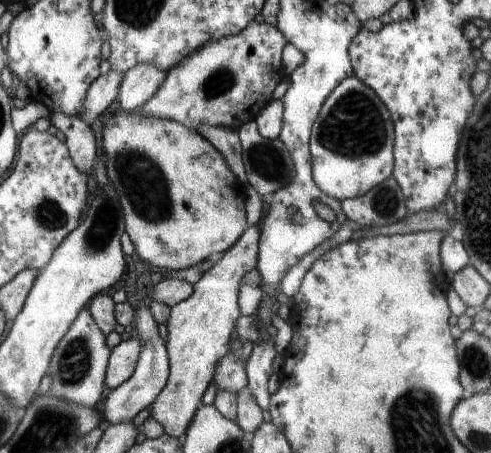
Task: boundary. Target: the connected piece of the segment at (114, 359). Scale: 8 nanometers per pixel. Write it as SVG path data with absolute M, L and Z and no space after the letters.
M135 333L129 340L119 342L110 350L105 383L107 390L116 388L133 375L142 343Z

